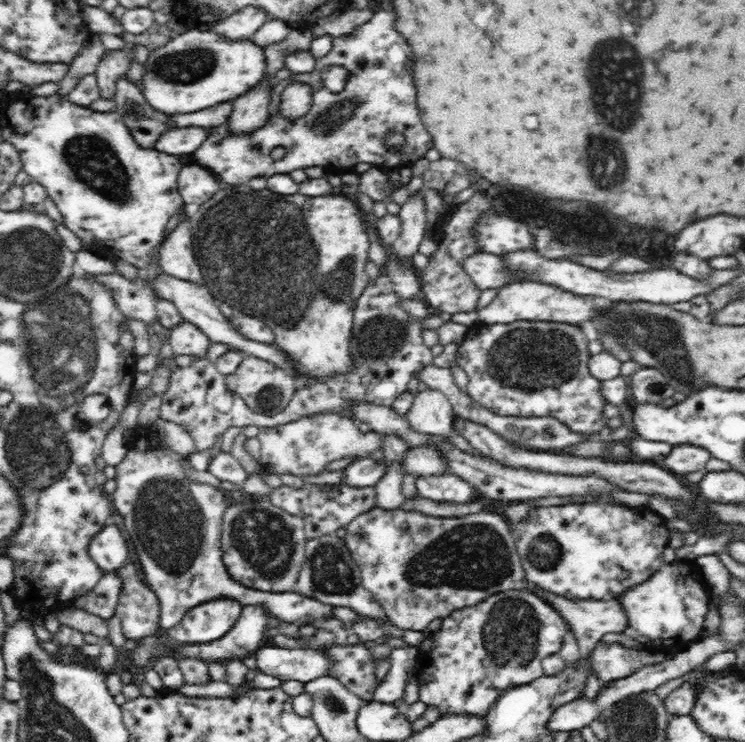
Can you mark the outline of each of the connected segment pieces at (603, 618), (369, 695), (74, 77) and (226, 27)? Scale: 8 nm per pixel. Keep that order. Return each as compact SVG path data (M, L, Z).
M529 583L527 586L531 592L538 595L545 601L550 600L551 607L561 616L562 620L566 622L566 626L571 630L578 642L580 651L579 660L584 663L586 671L588 671L588 678L584 686L583 696L586 698L596 698L602 682L599 678L595 677L595 674L591 671L589 666L589 654L599 644L601 637L608 633L620 634L622 628L626 626L625 610L618 604L616 598L604 599L571 599L564 597L564 595L556 594L555 591L548 591L546 588L541 590L540 586Z
M334 645L321 651L330 657L330 670L326 675L337 678L364 702L373 700L374 689L380 680L375 678L376 663L370 650L364 645L350 648Z
M92 34L89 44L69 64L68 74L60 82L57 82L58 92L56 95L67 97L74 86L80 82L80 78L84 78L88 74L95 74L104 54L106 54L106 49L100 42L99 36Z
M247 6L247 9L240 10L218 22L212 28L212 32L230 41L248 41L252 40L254 33L264 24L266 24L265 14L253 6Z

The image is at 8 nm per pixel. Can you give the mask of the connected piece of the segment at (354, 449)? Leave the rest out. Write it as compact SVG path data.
M335 411L317 412L315 415L304 416L292 422L277 427L264 427L257 435L261 443L261 468L265 474L292 474L298 480L304 475L320 474L325 466L333 460L348 458L348 456L372 456L383 442L385 435L374 431L361 432L353 418L348 414L338 414Z

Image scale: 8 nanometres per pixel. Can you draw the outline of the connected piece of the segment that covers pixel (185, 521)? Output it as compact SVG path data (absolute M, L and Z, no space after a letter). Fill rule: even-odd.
M148 434L146 438L148 446L144 452L128 448L126 458L115 466L114 492L110 492L110 498L118 514L122 516L124 530L128 534L128 540L132 542L132 547L142 572L144 572L144 582L152 588L159 600L160 618L157 621L159 637L166 638L166 634L182 620L185 612L189 608L196 606L197 603L208 602L209 599L229 598L236 599L242 606L262 605L264 611L270 616L276 616L282 622L299 622L300 626L312 626L313 621L322 618L333 618L331 610L334 606L324 604L313 598L304 596L296 590L292 592L264 592L251 589L247 586L236 583L225 570L221 553L221 531L224 512L228 507L228 502L222 490L188 480L186 470L184 470L184 455L170 449L166 443L160 440L158 434ZM138 500L144 502L146 508L138 510Z

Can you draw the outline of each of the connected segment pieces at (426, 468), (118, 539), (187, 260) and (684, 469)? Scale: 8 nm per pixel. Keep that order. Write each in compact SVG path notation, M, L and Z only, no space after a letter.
M429 445L410 447L402 460L402 471L404 474L413 474L414 478L420 475L443 475L445 472L445 461L436 448Z
M115 525L104 526L104 530L98 532L88 544L90 559L104 572L110 573L129 561L129 550L128 543Z
M186 217L164 239L160 248L160 268L166 275L202 283L202 270L196 264L190 229L190 220Z
M679 444L673 445L670 454L666 455L664 460L664 466L675 474L687 474L697 470L705 471L705 466L708 464L708 460L712 458L710 451L690 445Z

